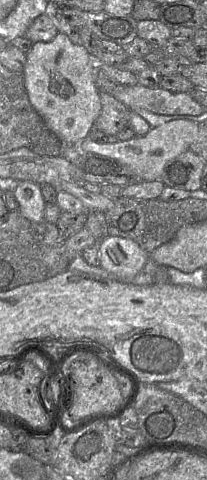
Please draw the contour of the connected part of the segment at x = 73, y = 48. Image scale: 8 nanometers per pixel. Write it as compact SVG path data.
M58 32L49 42L35 42L26 53L22 72L32 107L47 127L67 145L80 144L87 138L101 112L100 91L94 82L95 60L81 44L74 44Z

